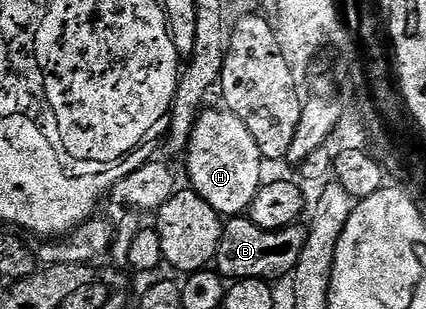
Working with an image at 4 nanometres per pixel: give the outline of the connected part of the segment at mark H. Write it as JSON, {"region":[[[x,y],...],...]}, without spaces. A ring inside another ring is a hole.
{"region":[[[228,110],[221,112],[202,111],[197,119],[197,124],[193,128],[190,136],[187,155],[183,163],[189,167],[189,180],[192,191],[198,192],[205,201],[216,210],[218,216],[222,218],[240,217],[253,203],[255,194],[261,189],[263,177],[261,177],[261,164],[263,157],[255,138],[251,138],[251,130],[237,115]]]}

